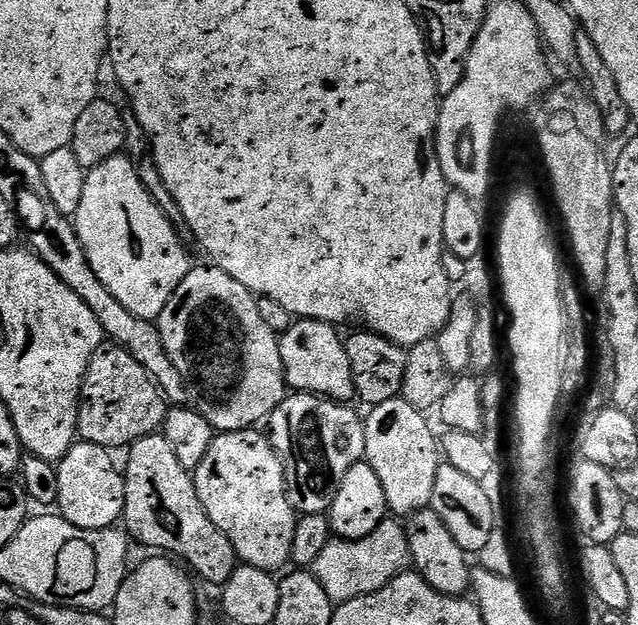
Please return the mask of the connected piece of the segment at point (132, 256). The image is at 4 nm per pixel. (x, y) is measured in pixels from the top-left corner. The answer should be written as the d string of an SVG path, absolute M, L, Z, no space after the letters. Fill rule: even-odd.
M117 155L98 163L87 170L82 187L82 203L78 203L78 211L74 218L76 238L80 240L80 248L84 250L84 258L90 263L94 275L138 319L155 322L170 303L174 291L186 279L186 275L194 267L194 261L188 258L172 221L160 210L158 202L152 198L150 190L144 186L140 178L137 162L125 155Z

